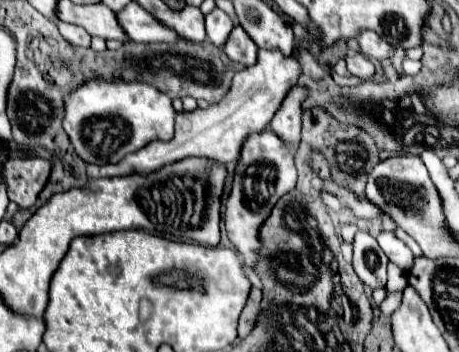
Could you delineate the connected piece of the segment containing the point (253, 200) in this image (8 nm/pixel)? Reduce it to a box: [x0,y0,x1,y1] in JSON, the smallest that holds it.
[226,129,296,269]

